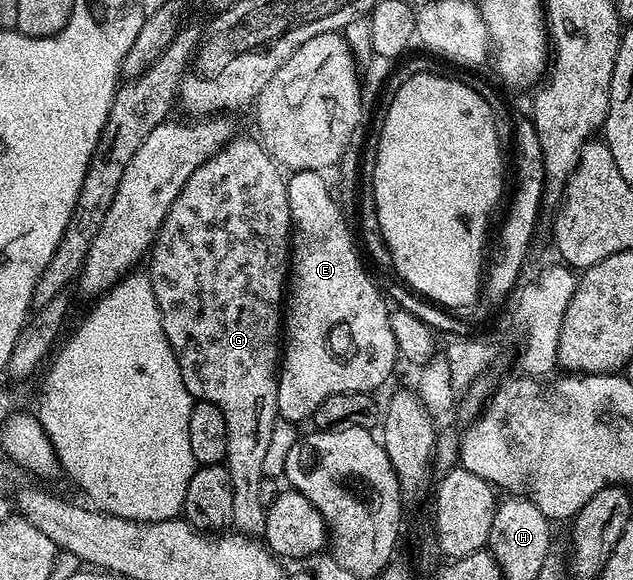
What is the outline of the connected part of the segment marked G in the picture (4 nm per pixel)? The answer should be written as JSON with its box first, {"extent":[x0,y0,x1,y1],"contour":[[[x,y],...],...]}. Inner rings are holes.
{"extent":[147,136,291,536],"contour":[[[235,136],[222,150],[215,152],[195,172],[191,172],[191,180],[183,184],[179,196],[175,196],[175,204],[167,212],[163,224],[157,233],[157,239],[147,255],[147,273],[151,280],[151,288],[155,288],[155,300],[159,304],[159,312],[163,320],[163,332],[167,332],[167,340],[175,352],[175,360],[179,364],[179,372],[183,376],[183,384],[187,392],[202,402],[210,402],[223,412],[227,420],[227,456],[224,466],[229,469],[231,488],[233,489],[232,525],[242,534],[257,536],[265,529],[265,512],[267,507],[259,502],[256,491],[257,482],[263,477],[263,456],[267,453],[271,441],[272,428],[278,422],[277,412],[277,376],[279,373],[279,331],[283,326],[283,291],[287,286],[289,260],[291,257],[291,212],[287,204],[286,175],[278,166],[256,137],[241,138]]]}

